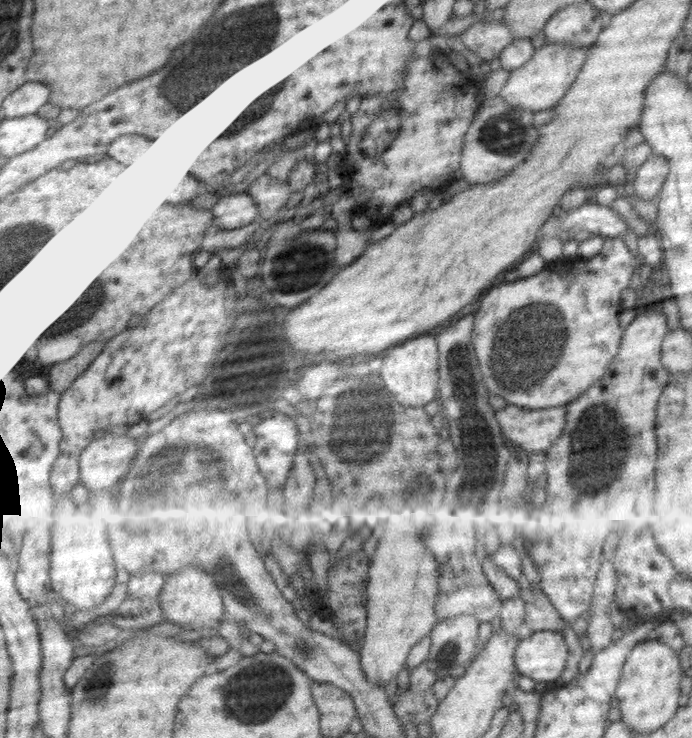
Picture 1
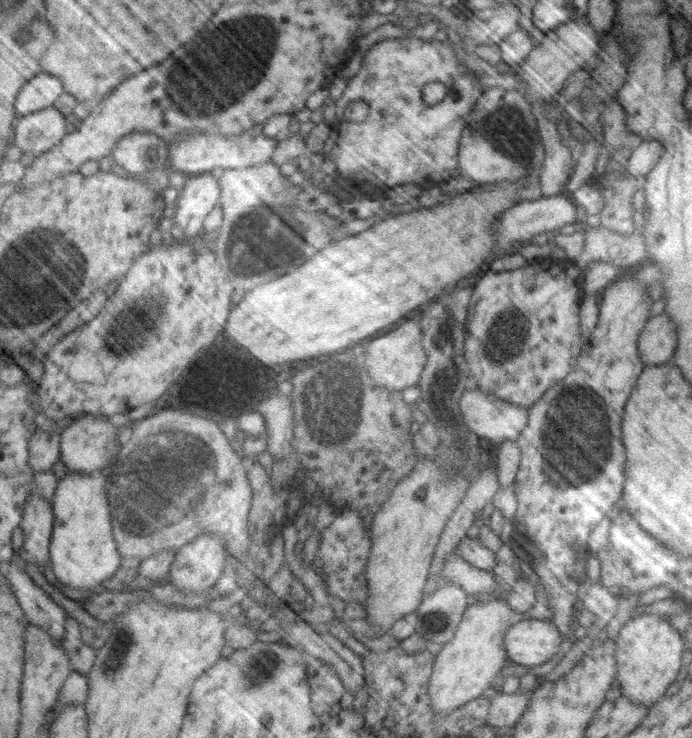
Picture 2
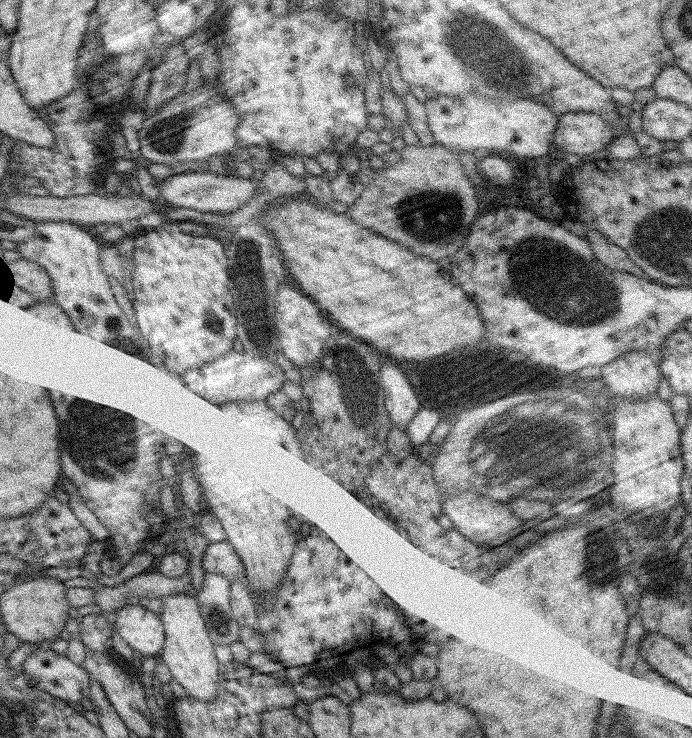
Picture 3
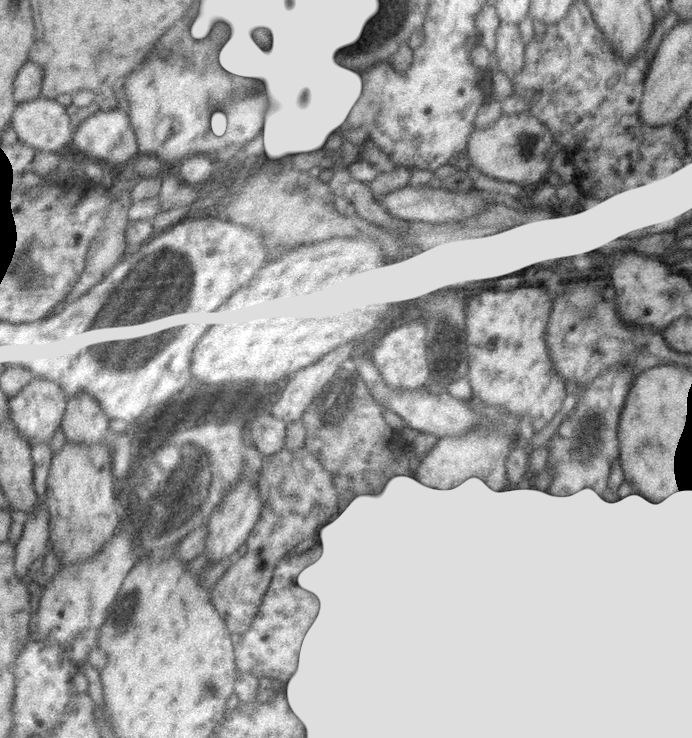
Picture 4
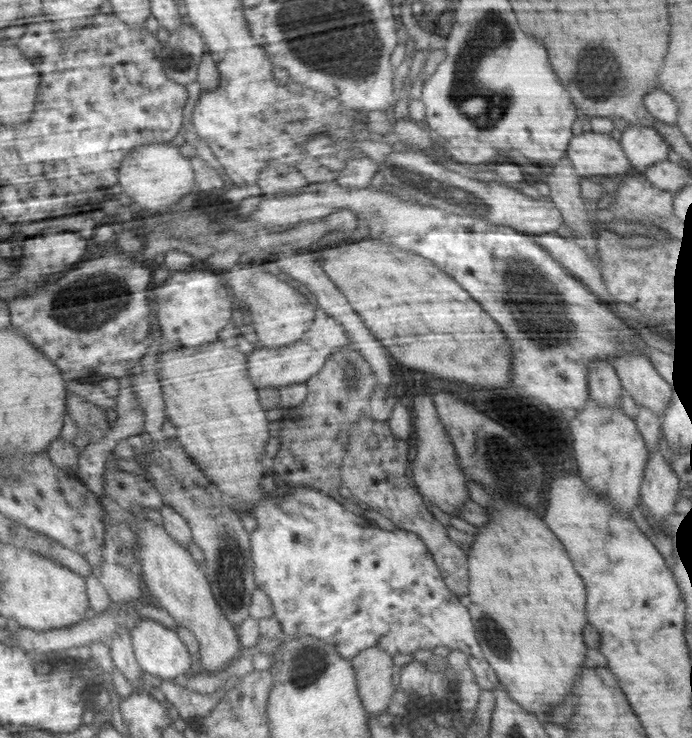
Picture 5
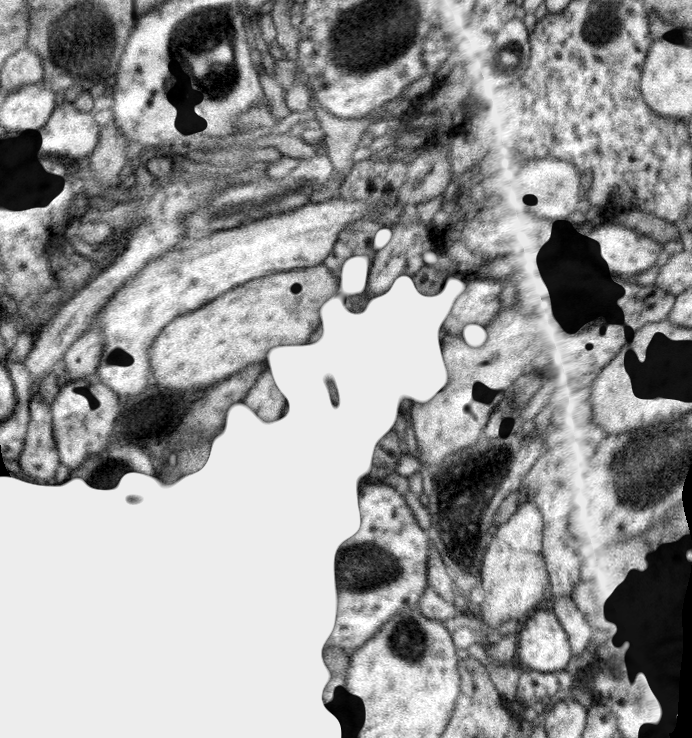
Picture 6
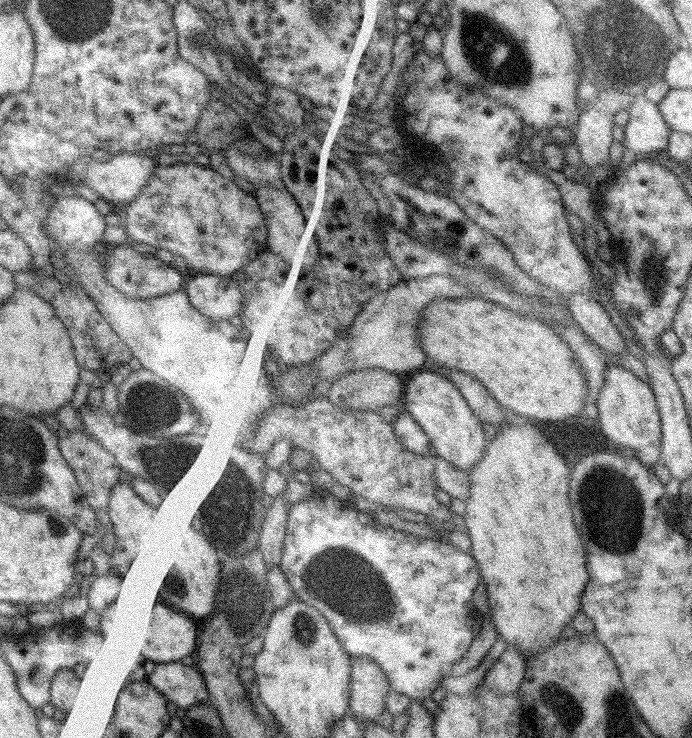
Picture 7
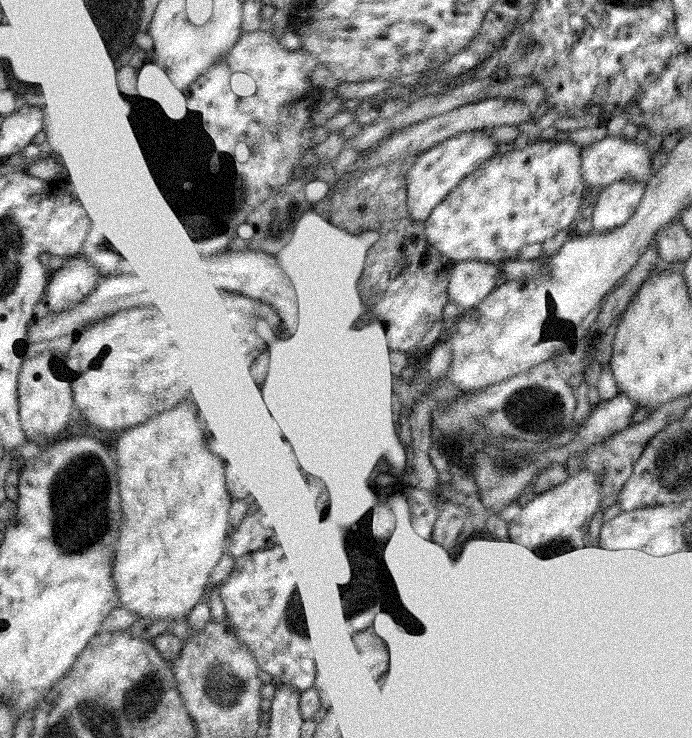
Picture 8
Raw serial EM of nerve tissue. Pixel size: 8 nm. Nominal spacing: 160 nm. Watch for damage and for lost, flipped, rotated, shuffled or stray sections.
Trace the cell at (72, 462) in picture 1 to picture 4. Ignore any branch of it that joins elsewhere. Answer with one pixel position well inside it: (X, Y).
(37, 413)

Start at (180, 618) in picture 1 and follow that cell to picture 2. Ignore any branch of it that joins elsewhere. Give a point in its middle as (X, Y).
(197, 567)

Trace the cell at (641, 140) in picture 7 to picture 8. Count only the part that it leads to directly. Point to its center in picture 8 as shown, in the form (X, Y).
(15, 133)

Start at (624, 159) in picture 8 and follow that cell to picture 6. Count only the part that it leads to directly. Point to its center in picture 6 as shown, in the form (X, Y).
(552, 188)

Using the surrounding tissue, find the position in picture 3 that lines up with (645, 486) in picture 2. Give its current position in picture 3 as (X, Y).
(34, 483)

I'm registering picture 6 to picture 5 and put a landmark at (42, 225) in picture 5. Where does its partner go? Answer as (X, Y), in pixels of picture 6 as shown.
(644, 232)

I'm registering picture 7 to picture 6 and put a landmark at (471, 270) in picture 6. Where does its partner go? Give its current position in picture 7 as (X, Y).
(214, 267)

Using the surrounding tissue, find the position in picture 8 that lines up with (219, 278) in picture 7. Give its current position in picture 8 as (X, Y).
(477, 268)

